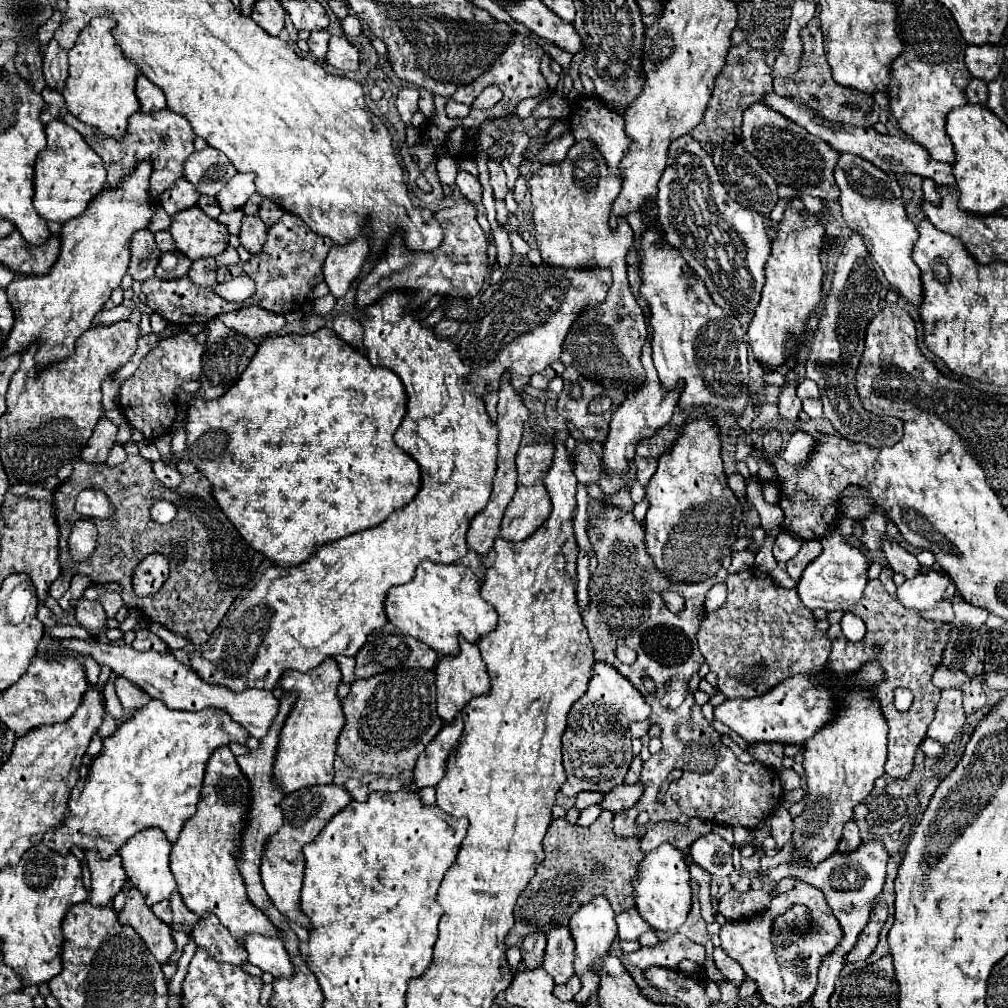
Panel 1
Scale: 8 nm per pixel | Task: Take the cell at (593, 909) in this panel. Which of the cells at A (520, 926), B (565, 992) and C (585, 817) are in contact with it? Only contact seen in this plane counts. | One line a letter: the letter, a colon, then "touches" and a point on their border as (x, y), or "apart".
A: touches (590, 901)
B: touches (580, 985)
C: apart

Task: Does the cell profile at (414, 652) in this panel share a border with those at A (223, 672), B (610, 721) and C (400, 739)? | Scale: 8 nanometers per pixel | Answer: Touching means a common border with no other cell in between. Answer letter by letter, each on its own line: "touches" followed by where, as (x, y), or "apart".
A: touches (366, 637)
B: apart
C: touches (420, 667)

